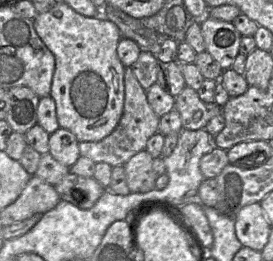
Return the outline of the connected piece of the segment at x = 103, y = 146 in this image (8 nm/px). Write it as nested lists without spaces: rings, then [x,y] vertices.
[[[126,67],[124,74],[124,105],[122,116],[115,129],[98,142],[79,142],[79,154],[94,163],[104,162],[110,166],[123,166],[131,157],[145,150],[149,138],[158,132],[160,117],[147,101],[146,90],[138,82],[132,68]]]

